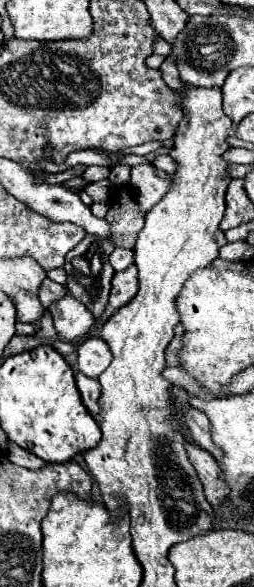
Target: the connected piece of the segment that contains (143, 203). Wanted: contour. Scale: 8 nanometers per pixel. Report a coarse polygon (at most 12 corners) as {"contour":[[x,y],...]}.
{"contour":[[153,164],[131,170],[139,208],[145,214],[173,178],[159,178]]}

